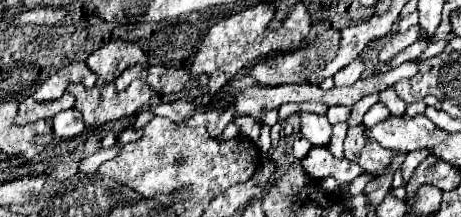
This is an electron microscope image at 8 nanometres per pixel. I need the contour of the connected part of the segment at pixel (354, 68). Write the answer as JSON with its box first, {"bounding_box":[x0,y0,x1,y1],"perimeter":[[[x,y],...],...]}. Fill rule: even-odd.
{"bounding_box":[333,58,365,86],"perimeter":[[[357,58],[355,62],[351,62],[347,68],[339,70],[339,72],[333,76],[335,86],[351,86],[351,84],[355,84],[355,82],[361,78],[363,70],[365,70],[365,64],[363,64],[361,58]]]}

